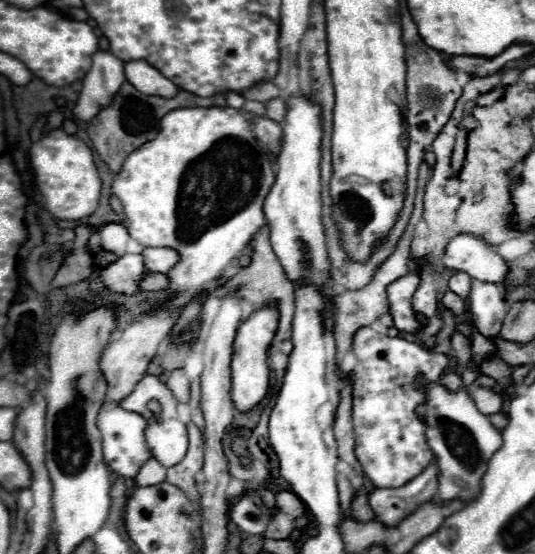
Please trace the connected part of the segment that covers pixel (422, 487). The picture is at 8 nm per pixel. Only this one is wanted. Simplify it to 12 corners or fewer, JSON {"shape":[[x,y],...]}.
{"shape":[[431,463],[403,487],[373,489],[375,519],[399,523],[437,491]]}

